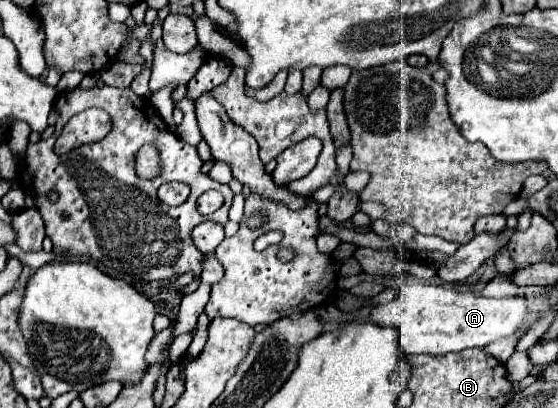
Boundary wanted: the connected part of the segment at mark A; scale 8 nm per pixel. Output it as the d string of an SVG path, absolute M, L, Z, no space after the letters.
M416 283L400 287L394 301L378 305L366 321L384 327L400 329L400 345L408 355L446 355L450 351L462 351L466 347L484 349L488 343L510 337L520 329L534 327L536 319L530 319L526 297L488 299L474 295L472 291L458 293L454 287L442 287L432 283Z

